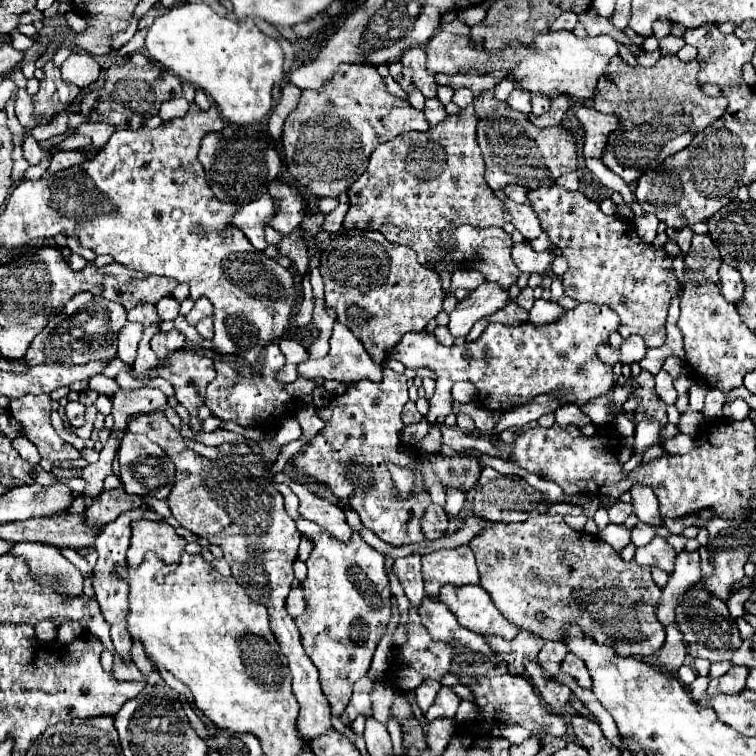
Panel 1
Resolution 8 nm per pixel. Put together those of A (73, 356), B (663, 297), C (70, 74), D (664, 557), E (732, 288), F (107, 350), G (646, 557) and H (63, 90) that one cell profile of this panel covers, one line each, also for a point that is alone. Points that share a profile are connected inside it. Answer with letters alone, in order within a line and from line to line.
A F
B
C
D G
E
H

